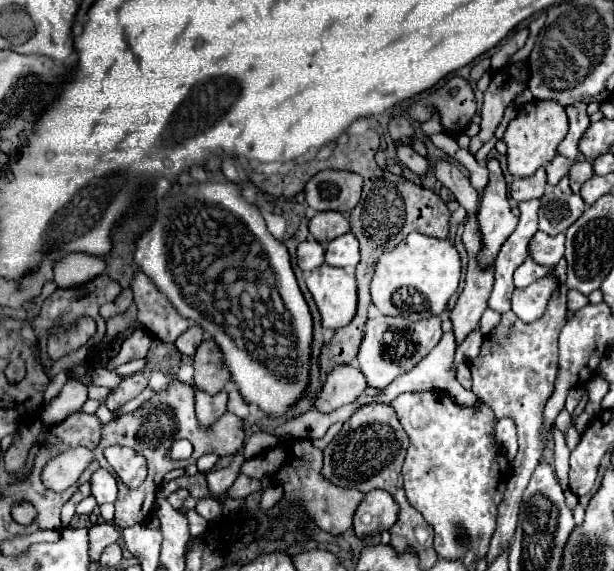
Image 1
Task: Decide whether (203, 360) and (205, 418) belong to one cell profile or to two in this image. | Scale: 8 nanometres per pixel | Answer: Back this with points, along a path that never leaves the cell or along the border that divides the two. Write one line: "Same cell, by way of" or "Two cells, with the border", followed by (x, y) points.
Two cells, with the border (195, 389), (201, 390), (202, 392), (205, 392), (209, 395), (216, 395), (218, 394), (218, 392), (225, 390)

